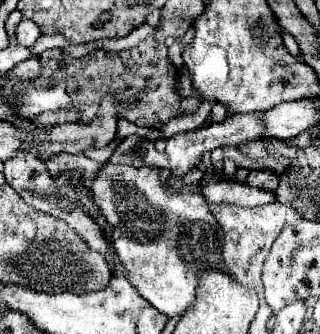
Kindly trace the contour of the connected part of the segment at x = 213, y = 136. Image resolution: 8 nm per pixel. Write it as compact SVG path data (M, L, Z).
M251 112L251 114L233 114L225 122L219 124L209 124L205 128L185 132L185 134L175 134L167 140L167 158L169 158L169 170L173 178L183 178L191 168L197 166L197 162L203 158L205 152L221 148L221 146L237 146L249 138L259 138L263 134L261 126L261 112Z

